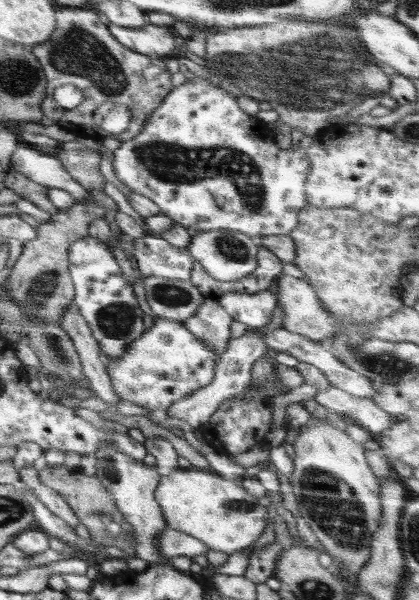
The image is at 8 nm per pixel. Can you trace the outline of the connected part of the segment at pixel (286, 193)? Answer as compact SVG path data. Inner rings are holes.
M195 77L173 88L145 120L141 131L113 150L113 173L131 192L151 199L160 212L197 232L233 230L254 240L267 235L289 235L297 227L299 211L307 206L305 181L310 161L306 150L281 149L267 122L239 108L237 97L205 77Z

